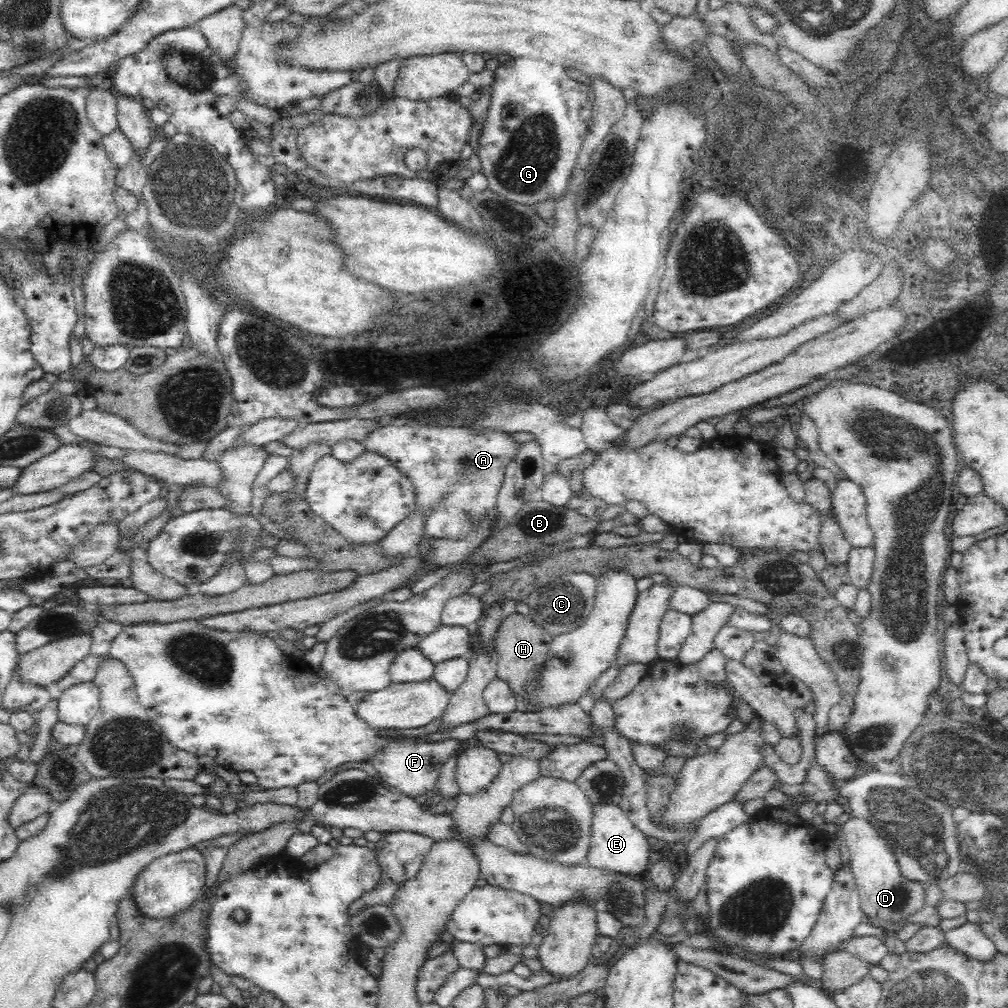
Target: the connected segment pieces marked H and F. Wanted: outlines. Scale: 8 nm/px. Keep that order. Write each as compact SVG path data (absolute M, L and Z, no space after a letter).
M519 613L510 614L503 618L494 636L497 652L495 659L497 677L509 686L516 696L525 694L525 687L532 680L533 673L540 669L548 656L548 650L555 636L542 628L536 621Z
M392 740L382 753L374 756L372 763L378 771L378 779L391 790L403 796L416 799L427 796L436 789L442 766L464 748L461 740L442 740L440 742L411 742L411 740Z

